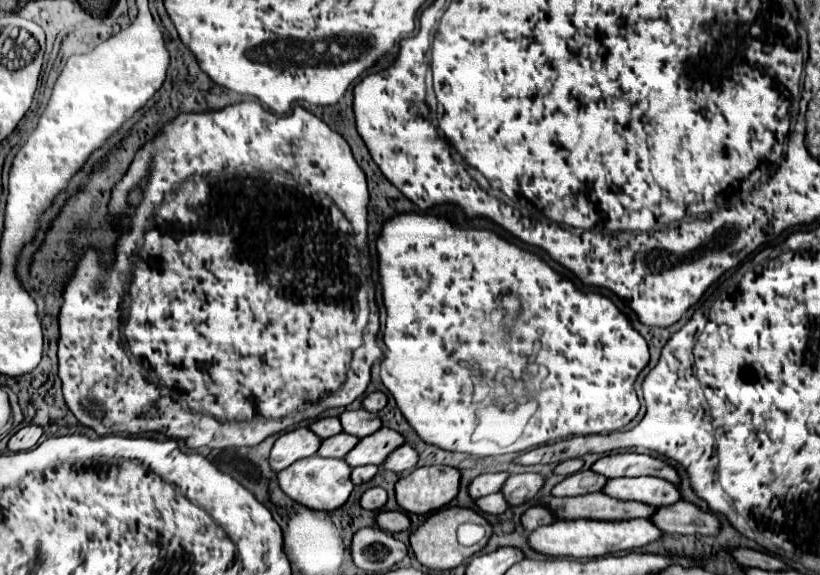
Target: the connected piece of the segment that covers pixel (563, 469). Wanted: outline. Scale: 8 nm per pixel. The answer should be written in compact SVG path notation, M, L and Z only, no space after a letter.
M573 458L573 460L561 462L561 464L555 468L555 472L557 472L557 474L563 474L563 476L569 476L569 474L579 472L581 468L583 468L583 460L581 460L581 458Z

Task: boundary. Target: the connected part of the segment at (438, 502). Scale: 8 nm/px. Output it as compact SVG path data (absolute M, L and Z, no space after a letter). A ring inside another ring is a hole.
M451 466L415 468L395 484L397 502L405 512L429 514L447 506L459 492L461 474Z

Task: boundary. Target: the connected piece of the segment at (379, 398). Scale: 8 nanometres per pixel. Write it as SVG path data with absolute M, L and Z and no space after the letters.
M373 392L363 400L363 408L369 412L379 412L385 408L385 404L387 404L387 396L383 392Z

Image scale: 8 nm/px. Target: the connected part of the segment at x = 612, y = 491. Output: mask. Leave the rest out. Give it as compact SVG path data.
M613 478L603 490L619 500L639 500L655 508L681 500L679 488L663 478Z

